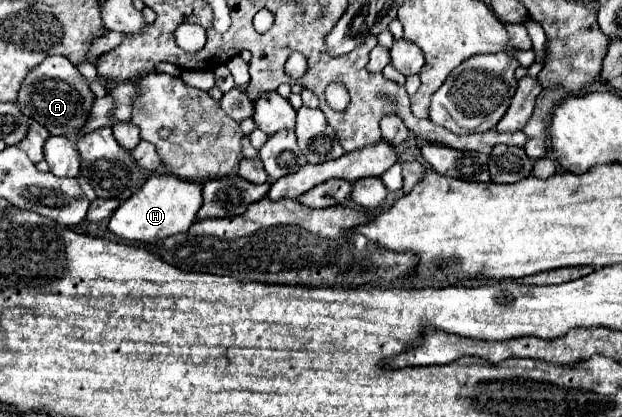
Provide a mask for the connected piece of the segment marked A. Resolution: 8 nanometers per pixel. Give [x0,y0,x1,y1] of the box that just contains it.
[16,56,94,138]

